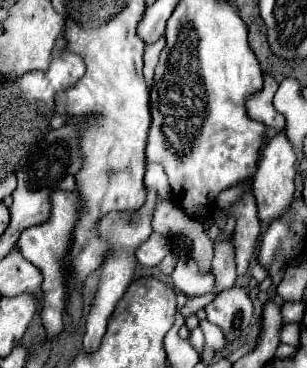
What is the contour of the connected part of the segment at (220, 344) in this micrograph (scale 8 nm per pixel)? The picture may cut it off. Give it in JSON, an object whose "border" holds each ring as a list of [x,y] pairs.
{"border":[[[204,320],[204,322],[200,322],[200,328],[204,332],[204,348],[210,348],[212,352],[220,352],[226,346],[226,338],[224,338],[222,330],[218,330],[218,326]]]}

